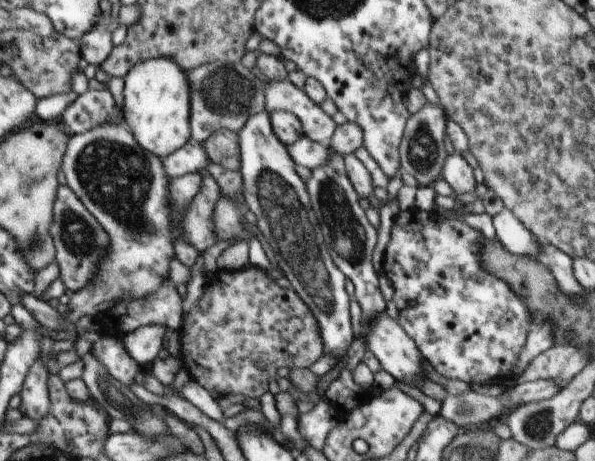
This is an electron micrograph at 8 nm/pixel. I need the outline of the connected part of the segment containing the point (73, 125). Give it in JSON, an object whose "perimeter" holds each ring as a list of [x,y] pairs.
{"perimeter":[[[94,84],[67,106],[60,121],[69,133],[82,134],[103,124],[123,123],[123,115],[111,92]]]}

